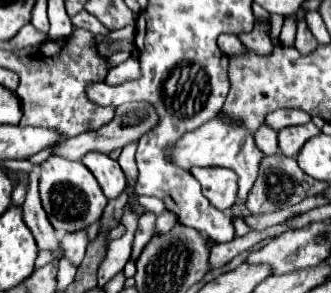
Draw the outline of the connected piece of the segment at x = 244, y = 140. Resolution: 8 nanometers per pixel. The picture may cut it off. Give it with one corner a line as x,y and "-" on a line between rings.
218,114
216,118
212,118
210,122
206,122
198,130
184,134
176,142
174,150
168,154
170,154
172,162
184,170
188,170
190,166
226,166
226,168
232,168
240,178
240,190
238,190
240,202
246,200
246,194
250,192
250,188
256,180
260,158
264,156
262,150
256,146
254,132
248,132
248,128
240,120
228,118
226,114

